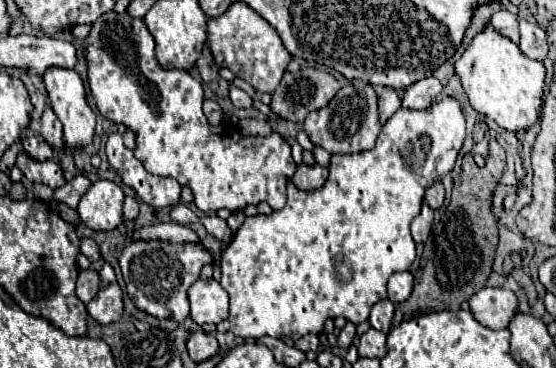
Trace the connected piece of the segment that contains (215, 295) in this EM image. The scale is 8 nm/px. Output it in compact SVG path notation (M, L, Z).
M198 278L188 290L188 300L190 300L190 316L198 326L206 322L220 324L222 320L228 318L230 296L214 278L210 280Z

